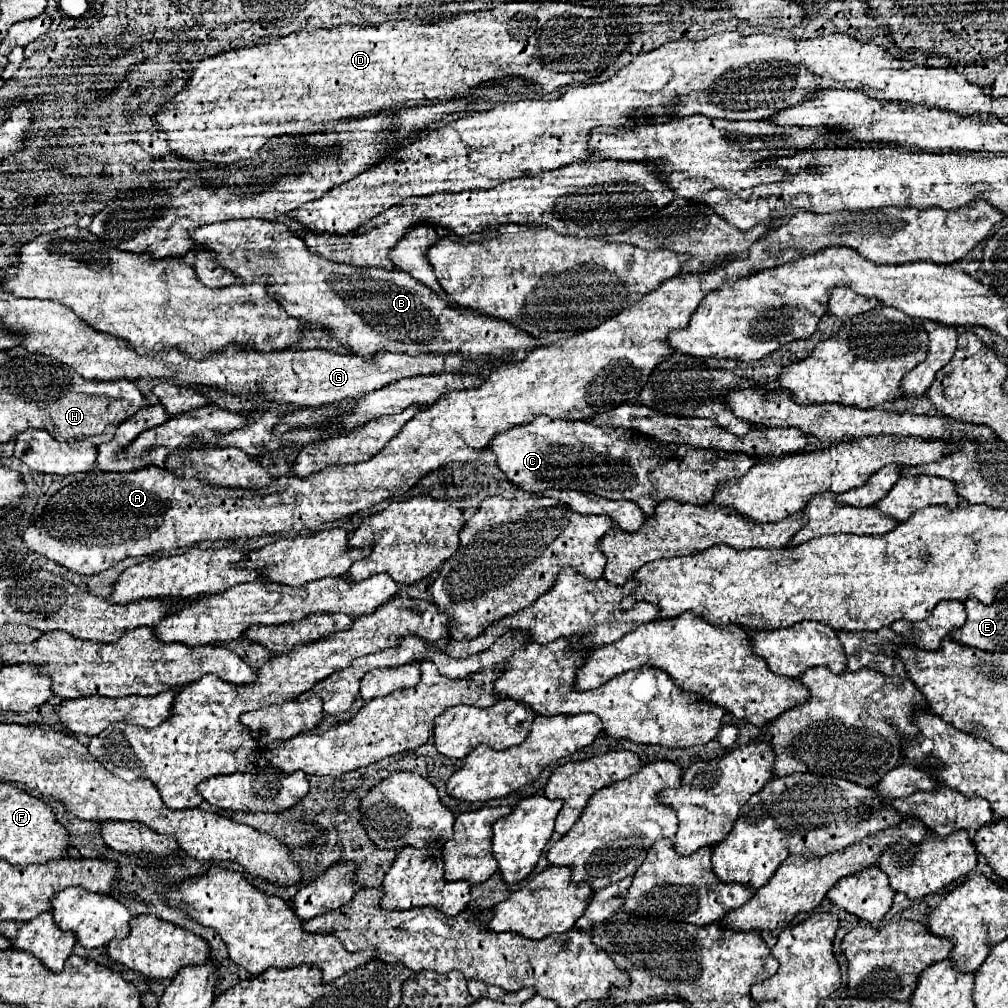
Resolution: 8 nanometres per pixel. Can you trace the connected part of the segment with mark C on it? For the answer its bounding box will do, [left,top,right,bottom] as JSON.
[489,416,755,516]

